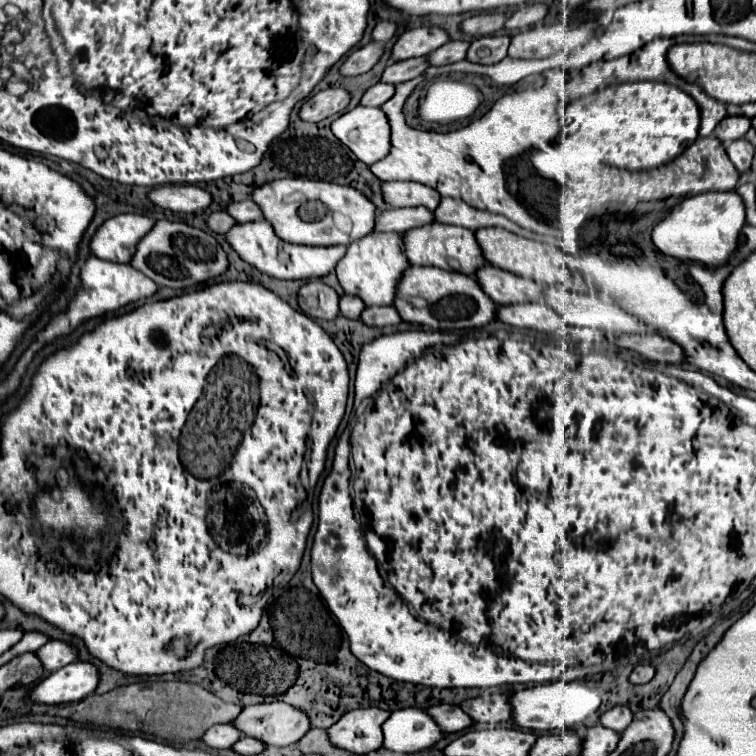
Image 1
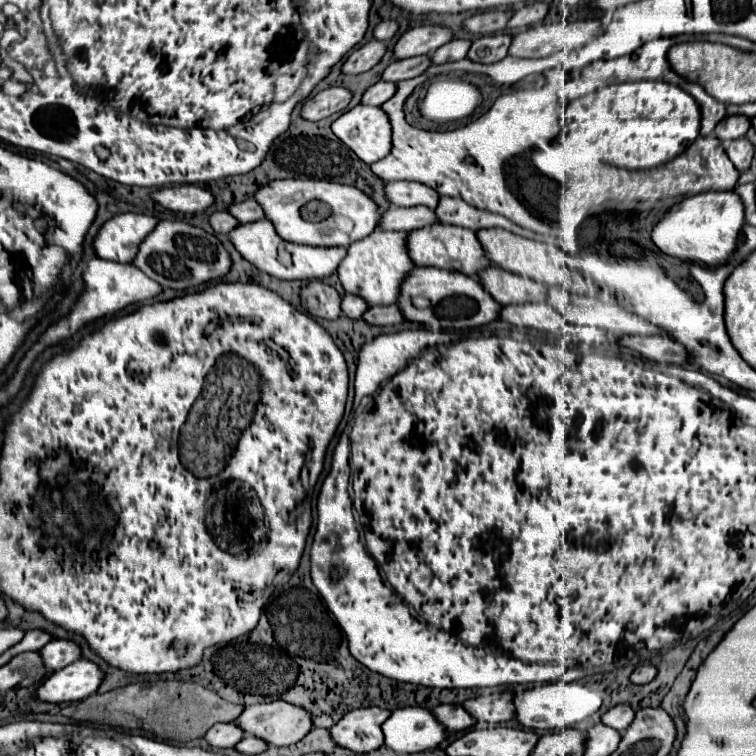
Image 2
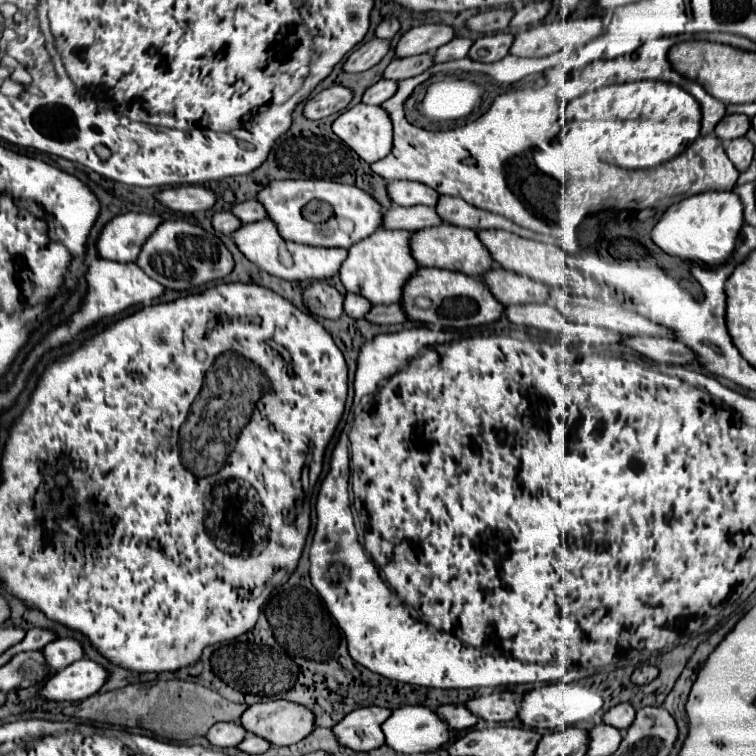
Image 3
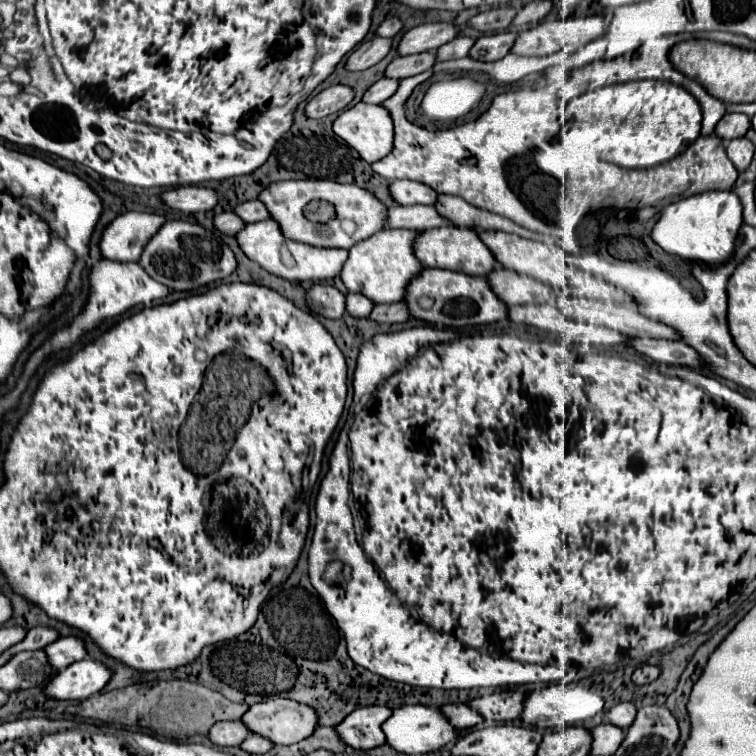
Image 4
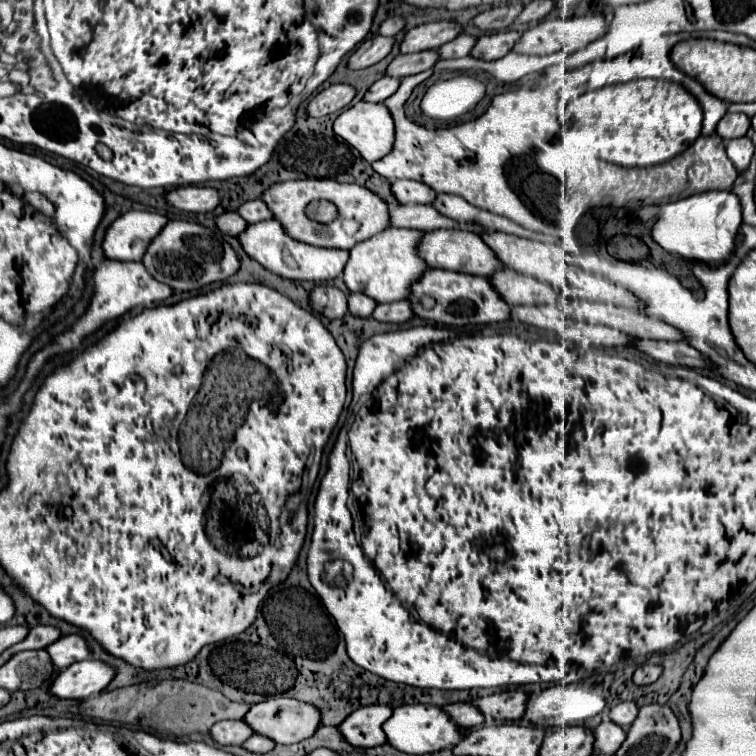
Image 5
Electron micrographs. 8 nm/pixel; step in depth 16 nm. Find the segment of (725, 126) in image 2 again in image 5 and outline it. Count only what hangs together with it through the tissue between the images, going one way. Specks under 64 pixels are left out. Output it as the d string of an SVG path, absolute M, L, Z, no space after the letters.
M726 114L716 126L716 134L722 136L722 140L732 140L744 136L748 128L750 128L750 118L746 114Z

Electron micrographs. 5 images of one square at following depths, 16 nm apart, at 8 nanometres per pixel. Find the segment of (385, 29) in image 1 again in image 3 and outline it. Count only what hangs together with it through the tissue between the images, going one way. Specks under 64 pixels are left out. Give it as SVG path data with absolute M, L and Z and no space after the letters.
M382 20L378 24L378 28L374 30L374 36L376 38L382 38L382 40L390 40L400 28L400 22L398 20Z

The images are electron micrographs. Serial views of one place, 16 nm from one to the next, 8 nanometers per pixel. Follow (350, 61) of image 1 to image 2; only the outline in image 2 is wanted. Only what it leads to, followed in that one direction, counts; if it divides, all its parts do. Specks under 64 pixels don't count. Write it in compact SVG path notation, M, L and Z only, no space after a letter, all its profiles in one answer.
M370 40L368 44L364 44L362 48L354 50L346 62L342 64L342 74L362 74L368 72L374 64L380 62L380 58L386 52L386 44L378 42L378 40Z

